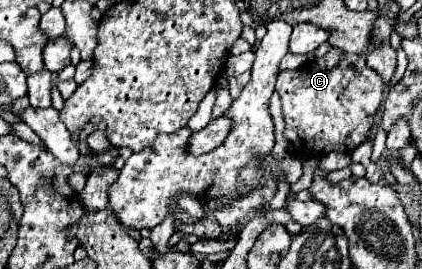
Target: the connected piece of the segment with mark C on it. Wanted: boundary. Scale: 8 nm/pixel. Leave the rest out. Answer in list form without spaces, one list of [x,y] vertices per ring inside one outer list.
[[[331,48],[325,56],[317,60],[309,60],[303,68],[293,72],[279,72],[275,90],[281,96],[283,116],[285,116],[285,138],[289,142],[303,142],[305,146],[311,144],[315,156],[327,152],[353,152],[375,126],[375,116],[381,112],[383,102],[383,82],[381,78],[365,64],[365,54],[349,54],[339,48]]]

